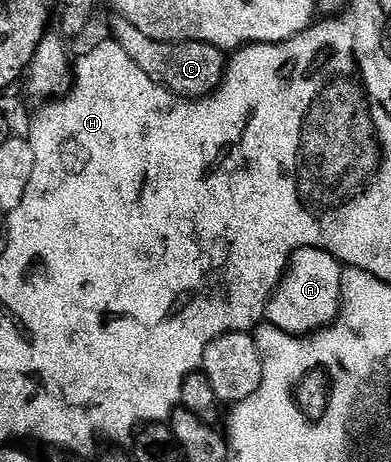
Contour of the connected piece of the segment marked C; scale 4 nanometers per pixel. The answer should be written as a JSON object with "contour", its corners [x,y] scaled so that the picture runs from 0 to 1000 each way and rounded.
{"contour":[[[289,37],[284,80],[307,100],[317,117],[348,136],[389,177],[419,186],[442,208],[460,208],[468,216],[512,216],[519,208],[550,199],[568,182],[568,167],[578,160],[583,121],[575,110],[522,91],[476,87],[468,93],[419,93],[358,74],[322,41]]]}

